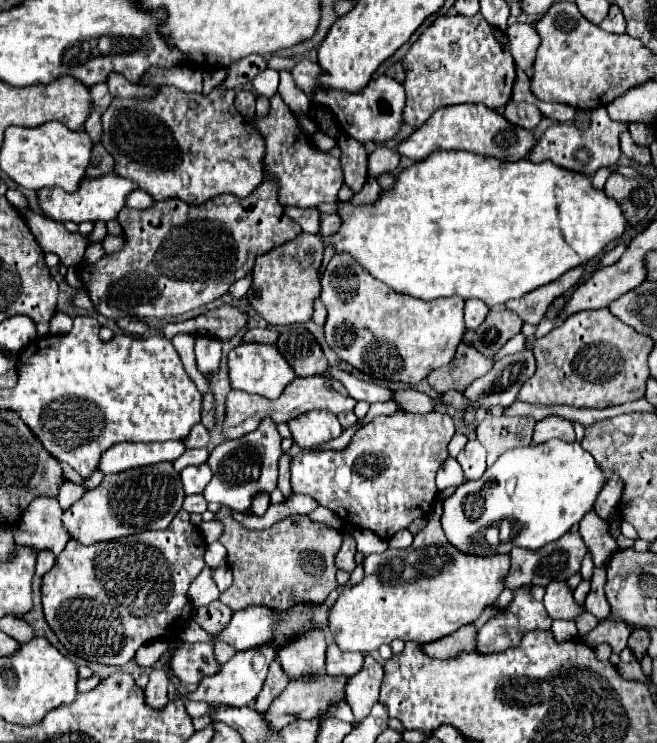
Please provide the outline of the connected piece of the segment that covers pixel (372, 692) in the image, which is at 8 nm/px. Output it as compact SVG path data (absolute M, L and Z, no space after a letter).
M365 656L363 672L357 672L349 678L349 684L345 688L347 702L355 714L355 724L363 720L371 712L371 706L379 698L379 686L383 680L383 666L373 658Z

